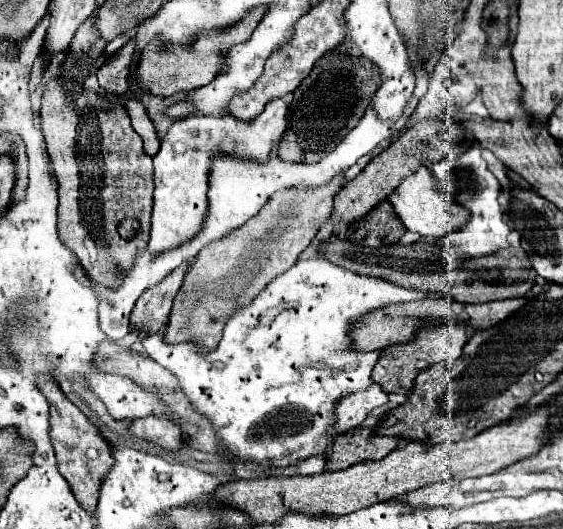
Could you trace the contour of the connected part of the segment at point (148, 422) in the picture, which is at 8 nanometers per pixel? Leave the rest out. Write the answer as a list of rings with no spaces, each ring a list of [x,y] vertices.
[[[145,416],[145,418],[137,418],[131,422],[131,434],[149,442],[155,442],[163,448],[169,450],[177,450],[183,442],[183,430],[167,418],[161,416]]]

